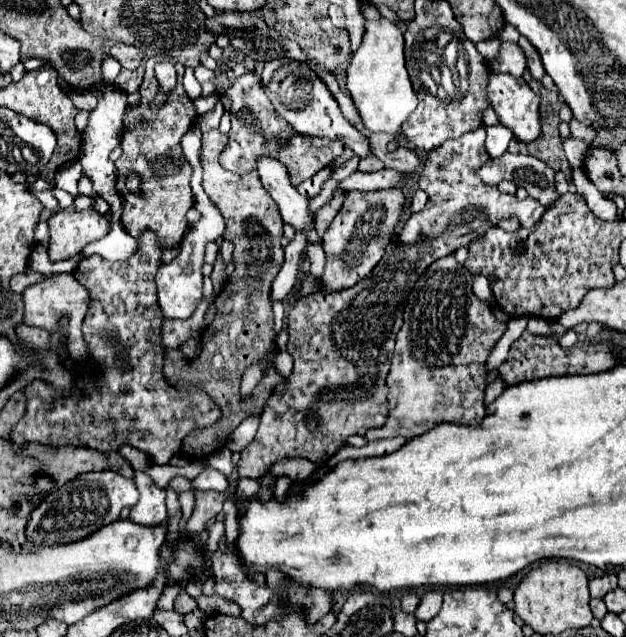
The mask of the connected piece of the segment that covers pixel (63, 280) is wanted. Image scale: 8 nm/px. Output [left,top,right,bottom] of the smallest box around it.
[22,273,90,363]

